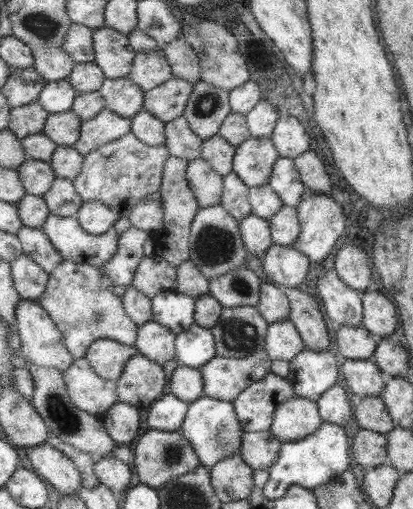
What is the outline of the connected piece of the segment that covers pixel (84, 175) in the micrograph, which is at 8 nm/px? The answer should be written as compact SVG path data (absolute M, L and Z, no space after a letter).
M130 132L85 155L83 169L73 179L74 185L85 202L106 203L112 210L126 215L144 198L159 192L170 155L166 145L150 146Z

